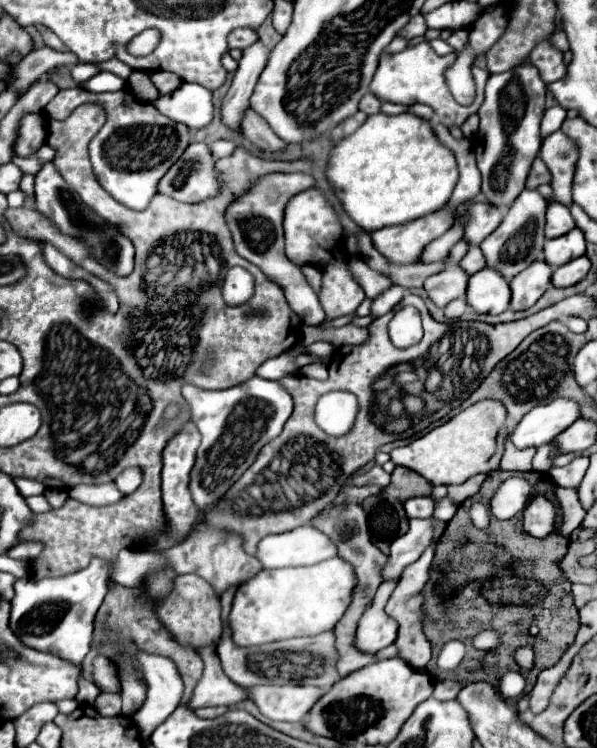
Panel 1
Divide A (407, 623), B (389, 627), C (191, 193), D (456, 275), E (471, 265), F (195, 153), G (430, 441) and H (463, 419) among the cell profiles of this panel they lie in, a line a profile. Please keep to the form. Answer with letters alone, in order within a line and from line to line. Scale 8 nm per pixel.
A
B
C F
D
E
G H

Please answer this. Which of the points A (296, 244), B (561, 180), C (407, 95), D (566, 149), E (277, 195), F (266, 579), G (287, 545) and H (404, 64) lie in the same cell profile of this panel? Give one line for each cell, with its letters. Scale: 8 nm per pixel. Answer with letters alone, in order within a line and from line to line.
A
B D
C H
E
F
G

